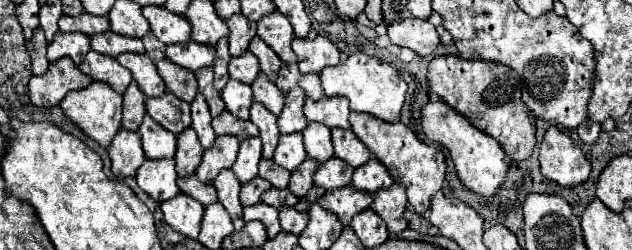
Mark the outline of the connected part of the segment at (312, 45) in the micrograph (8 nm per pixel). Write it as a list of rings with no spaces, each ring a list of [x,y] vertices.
[[[327,36],[315,38],[293,38],[293,52],[297,54],[297,64],[303,74],[321,72],[325,66],[339,64],[339,48]]]

